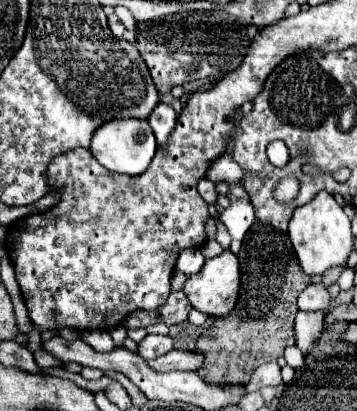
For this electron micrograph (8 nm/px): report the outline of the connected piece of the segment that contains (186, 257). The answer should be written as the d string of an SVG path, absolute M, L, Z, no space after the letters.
M188 248L188 250L184 250L180 254L178 264L176 264L176 270L180 270L186 276L192 276L192 274L198 274L200 272L202 264L204 264L204 256L202 256L200 248Z

